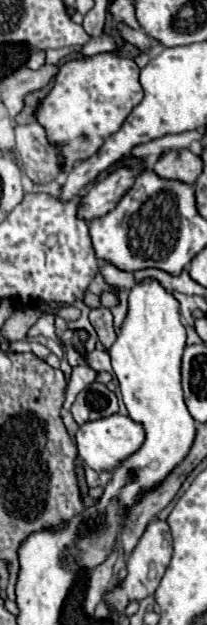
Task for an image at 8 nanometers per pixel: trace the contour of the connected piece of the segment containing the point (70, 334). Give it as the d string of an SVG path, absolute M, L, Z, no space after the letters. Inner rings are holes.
M65 330L65 334L61 336L61 340L67 344L67 346L75 346L77 350L85 352L85 348L81 346L81 340L85 340L87 334L83 330Z

